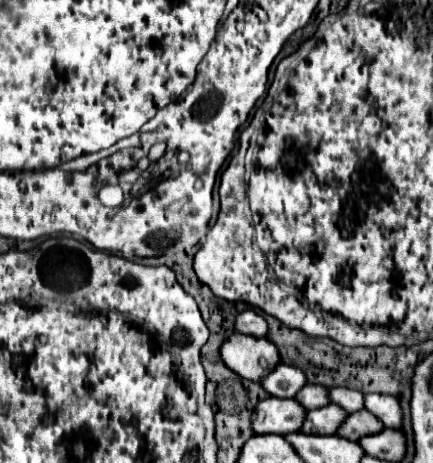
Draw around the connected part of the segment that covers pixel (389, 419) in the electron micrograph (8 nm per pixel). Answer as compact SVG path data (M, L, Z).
M366 394L364 402L366 402L366 408L384 422L386 428L394 428L394 430L402 428L402 408L396 396Z

